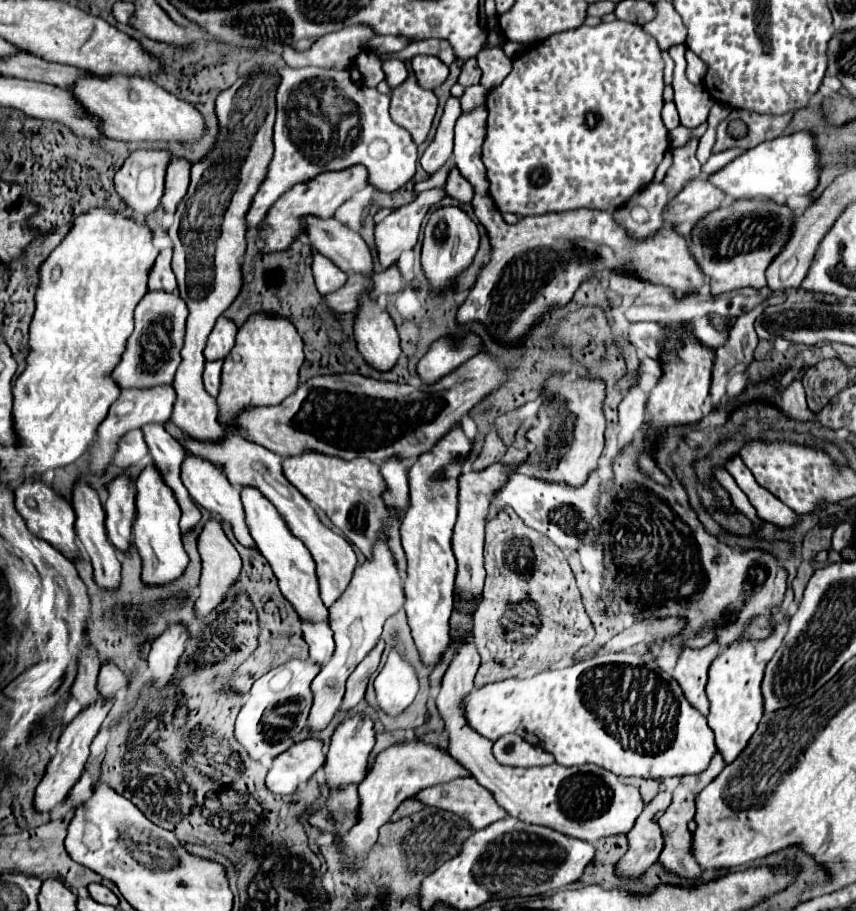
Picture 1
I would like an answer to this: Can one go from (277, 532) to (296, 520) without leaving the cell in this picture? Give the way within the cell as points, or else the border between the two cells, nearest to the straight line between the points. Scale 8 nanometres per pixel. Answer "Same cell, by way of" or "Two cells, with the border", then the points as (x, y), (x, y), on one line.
Two cells, with the border (271, 504), (283, 517), (284, 523), (287, 523), (291, 534), (306, 547)

